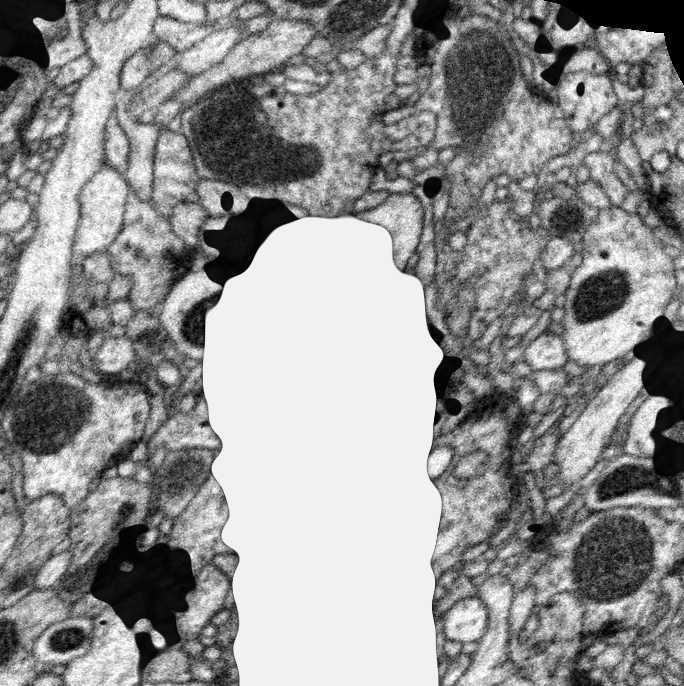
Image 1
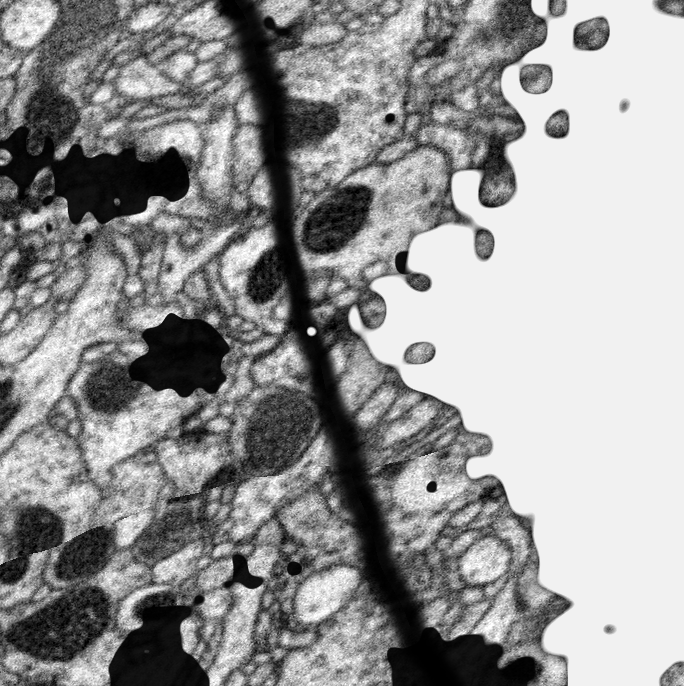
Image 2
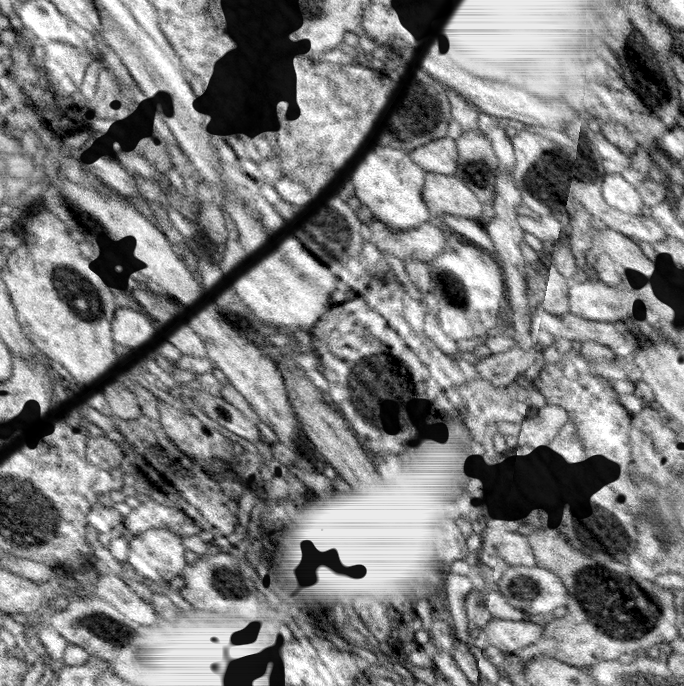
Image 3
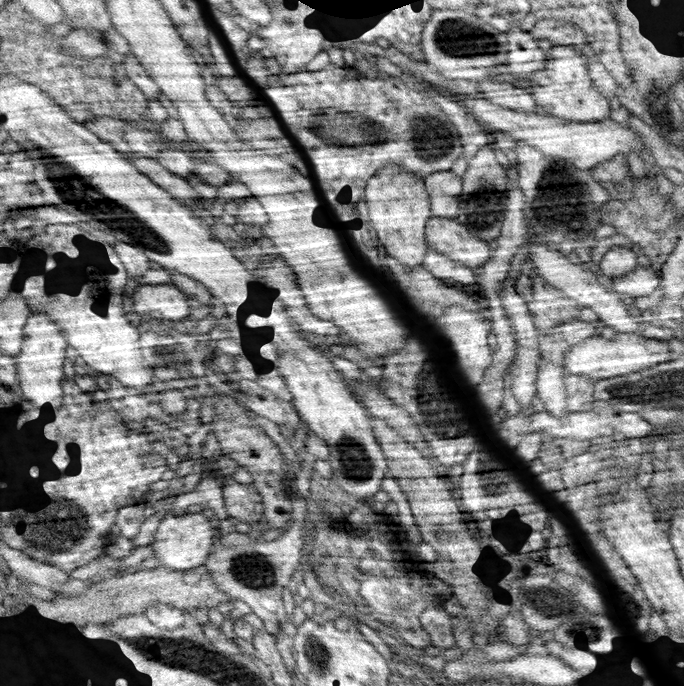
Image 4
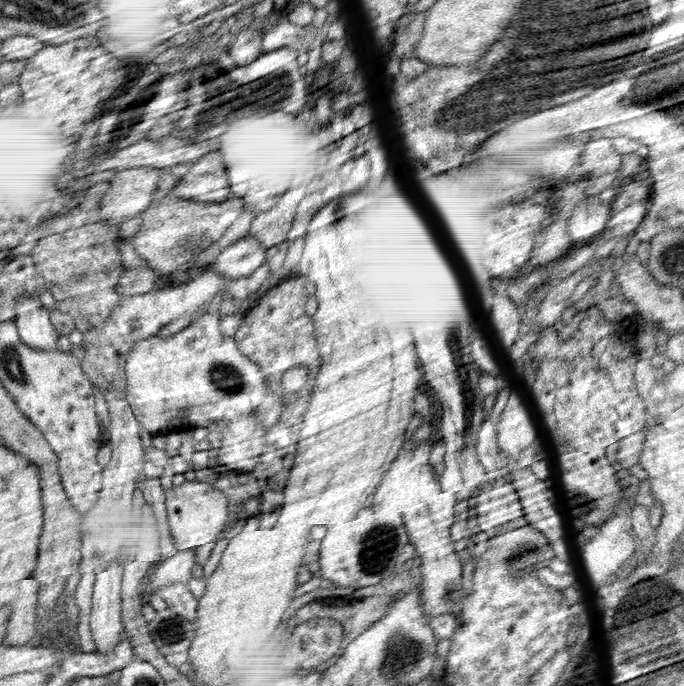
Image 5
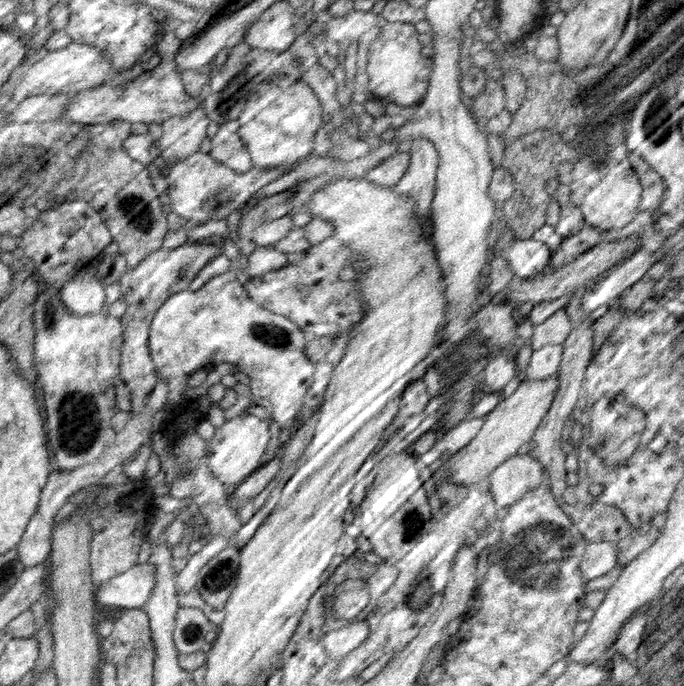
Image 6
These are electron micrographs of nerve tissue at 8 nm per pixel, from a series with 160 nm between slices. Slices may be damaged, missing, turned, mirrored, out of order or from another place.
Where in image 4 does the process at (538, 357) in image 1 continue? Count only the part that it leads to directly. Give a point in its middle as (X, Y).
(166, 302)

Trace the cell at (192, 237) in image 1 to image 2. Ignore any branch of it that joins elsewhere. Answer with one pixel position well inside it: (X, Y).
(250, 157)

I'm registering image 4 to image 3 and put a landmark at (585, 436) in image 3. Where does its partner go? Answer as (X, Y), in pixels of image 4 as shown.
(594, 504)

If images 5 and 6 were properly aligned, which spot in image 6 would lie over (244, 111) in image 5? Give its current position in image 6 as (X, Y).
(265, 87)

